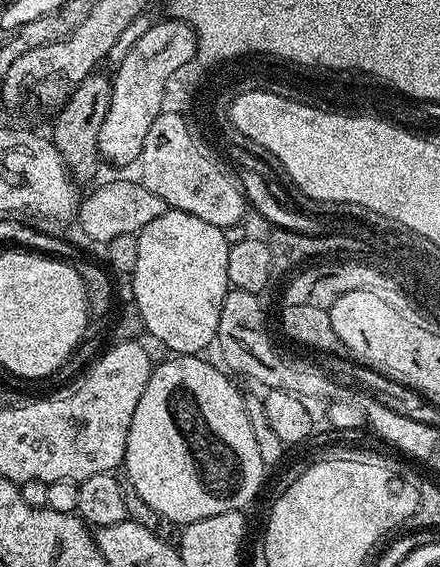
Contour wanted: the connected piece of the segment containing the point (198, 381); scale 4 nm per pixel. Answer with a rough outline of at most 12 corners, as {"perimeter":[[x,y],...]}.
{"perimeter":[[158,361],[123,470],[168,522],[241,510],[267,474],[245,394]]}

